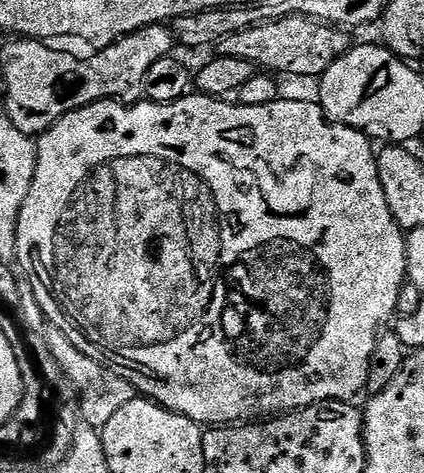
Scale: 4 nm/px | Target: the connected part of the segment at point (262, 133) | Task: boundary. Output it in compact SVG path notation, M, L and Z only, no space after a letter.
M201 93L185 95L171 103L152 103L139 101L129 105L121 101L103 101L69 111L63 119L56 121L48 130L37 136L36 146L38 161L35 165L34 180L28 189L27 199L19 211L18 228L16 229L16 263L22 266L21 274L31 282L35 301L41 304L48 319L66 334L66 339L82 355L91 359L91 364L101 365L113 375L127 379L143 396L149 397L156 403L161 403L169 411L188 417L199 425L238 425L243 421L258 421L263 417L277 417L283 413L296 411L300 407L311 407L314 403L327 403L330 399L353 400L353 395L363 394L368 381L368 365L372 357L374 342L378 340L384 325L390 319L390 314L398 307L398 294L402 286L406 287L406 236L404 228L394 220L392 209L388 205L388 197L384 193L384 185L378 172L378 156L375 144L369 135L336 123L326 118L325 111L317 102L305 103L302 99L283 97L274 103L259 107L243 107L241 103L227 103L225 98Z

